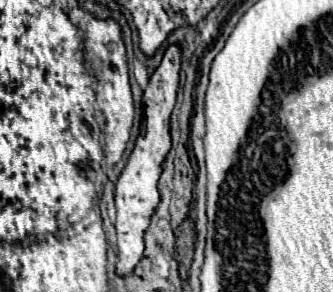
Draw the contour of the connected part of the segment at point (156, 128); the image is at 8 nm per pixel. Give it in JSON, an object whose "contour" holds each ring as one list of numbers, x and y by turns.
{"contour":[[169,44,163,54,161,64,151,74,149,84,143,92,143,124,141,134,135,142,135,150,131,152,125,170,119,176,117,190,115,190,115,230,117,230,117,246,119,246,119,260,117,260,117,274,129,274,143,254,143,232,149,226,149,218,157,208,159,192,157,180,161,174,161,164,171,148,169,136,169,116,175,106,177,88,179,88,179,64,181,64,181,48,179,44]]}

